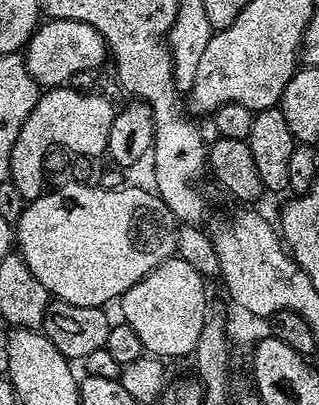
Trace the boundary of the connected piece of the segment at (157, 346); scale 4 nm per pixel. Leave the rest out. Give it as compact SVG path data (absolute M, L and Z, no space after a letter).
M170 258L119 297L124 323L139 334L145 352L157 358L188 357L197 348L207 303L206 281L183 259Z

